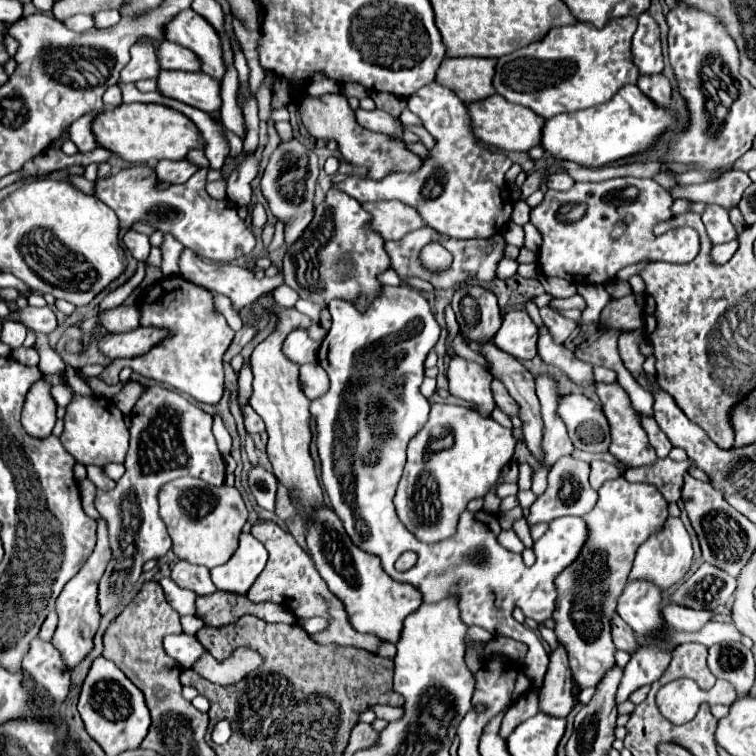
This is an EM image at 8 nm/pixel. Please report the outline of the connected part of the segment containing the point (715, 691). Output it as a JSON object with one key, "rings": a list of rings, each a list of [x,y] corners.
{"rings":[[[718,679],[716,685],[710,691],[706,691],[706,703],[708,705],[716,705],[716,703],[732,705],[736,699],[738,699],[738,695],[736,695],[736,691],[732,691],[732,685],[724,683],[722,679]]]}

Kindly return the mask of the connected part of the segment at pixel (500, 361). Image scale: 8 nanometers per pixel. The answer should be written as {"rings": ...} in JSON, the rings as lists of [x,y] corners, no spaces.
{"rings":[[[492,341],[482,343],[482,345],[480,345],[480,353],[482,353],[484,359],[488,361],[488,367],[490,367],[492,375],[506,385],[506,389],[510,391],[510,395],[512,395],[514,401],[518,403],[518,407],[520,407],[518,417],[520,417],[520,421],[522,421],[524,443],[528,445],[528,451],[530,451],[538,461],[542,461],[542,459],[544,459],[544,451],[542,451],[542,417],[540,417],[540,401],[538,401],[538,397],[536,397],[534,375],[532,375],[516,357],[504,353],[504,351],[498,349]]]}

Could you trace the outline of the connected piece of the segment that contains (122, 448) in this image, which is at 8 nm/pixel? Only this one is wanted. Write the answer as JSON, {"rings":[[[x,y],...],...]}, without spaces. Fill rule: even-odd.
{"rings":[[[72,393],[70,405],[74,405],[74,409],[66,409],[64,431],[60,435],[60,441],[62,441],[64,449],[76,459],[76,463],[88,463],[88,465],[124,463],[130,433],[124,425],[124,415],[114,405],[114,401],[96,397],[96,395],[88,397],[88,395]],[[104,401],[108,401],[108,409],[104,409],[106,407]]]}

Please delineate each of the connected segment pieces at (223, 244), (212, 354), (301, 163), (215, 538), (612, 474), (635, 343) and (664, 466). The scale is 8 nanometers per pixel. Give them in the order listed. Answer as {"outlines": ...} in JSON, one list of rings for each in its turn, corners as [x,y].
{"outlines":[[[[134,165],[106,179],[96,179],[94,195],[114,209],[122,231],[128,231],[134,223],[146,223],[154,229],[160,229],[162,233],[170,233],[184,247],[190,247],[204,259],[228,263],[248,255],[254,249],[256,239],[246,223],[238,217],[236,205],[228,199],[216,201],[206,193],[204,169],[200,169],[182,185],[168,185],[166,189],[160,189],[158,185],[160,179],[154,175],[154,169],[148,165]]],[[[170,275],[162,277],[148,291],[144,291],[138,301],[138,309],[142,327],[166,329],[168,337],[144,355],[114,360],[99,377],[110,385],[116,385],[119,383],[120,371],[130,365],[138,375],[168,383],[178,391],[198,399],[200,403],[216,405],[224,393],[222,357],[234,339],[234,331],[228,327],[224,315],[214,307],[212,293],[202,285],[182,279],[180,275]]],[[[292,137],[290,141],[280,141],[268,157],[268,163],[260,179],[260,187],[268,203],[268,209],[278,221],[284,223],[284,239],[288,245],[296,243],[302,237],[304,229],[314,217],[314,187],[318,173],[318,155],[310,145],[304,145],[298,137]]],[[[180,477],[160,489],[158,501],[160,517],[166,523],[166,529],[170,529],[172,551],[178,559],[212,569],[224,565],[236,551],[238,535],[248,517],[248,509],[236,487],[214,487],[194,477]]],[[[590,461],[590,487],[598,491],[604,481],[616,479],[620,475],[618,467],[606,461]]],[[[634,329],[634,331],[626,331],[620,335],[618,339],[618,349],[620,349],[620,357],[624,361],[624,365],[630,369],[630,373],[634,375],[634,379],[648,391],[644,373],[642,373],[642,363],[644,363],[644,355],[640,351],[640,345],[646,341],[646,335],[642,329]]],[[[669,456],[657,459],[648,467],[640,469],[628,469],[624,477],[630,483],[650,483],[658,488],[666,501],[678,501],[680,499],[680,483],[684,481],[684,474],[688,471],[691,460],[675,461]]]]}

